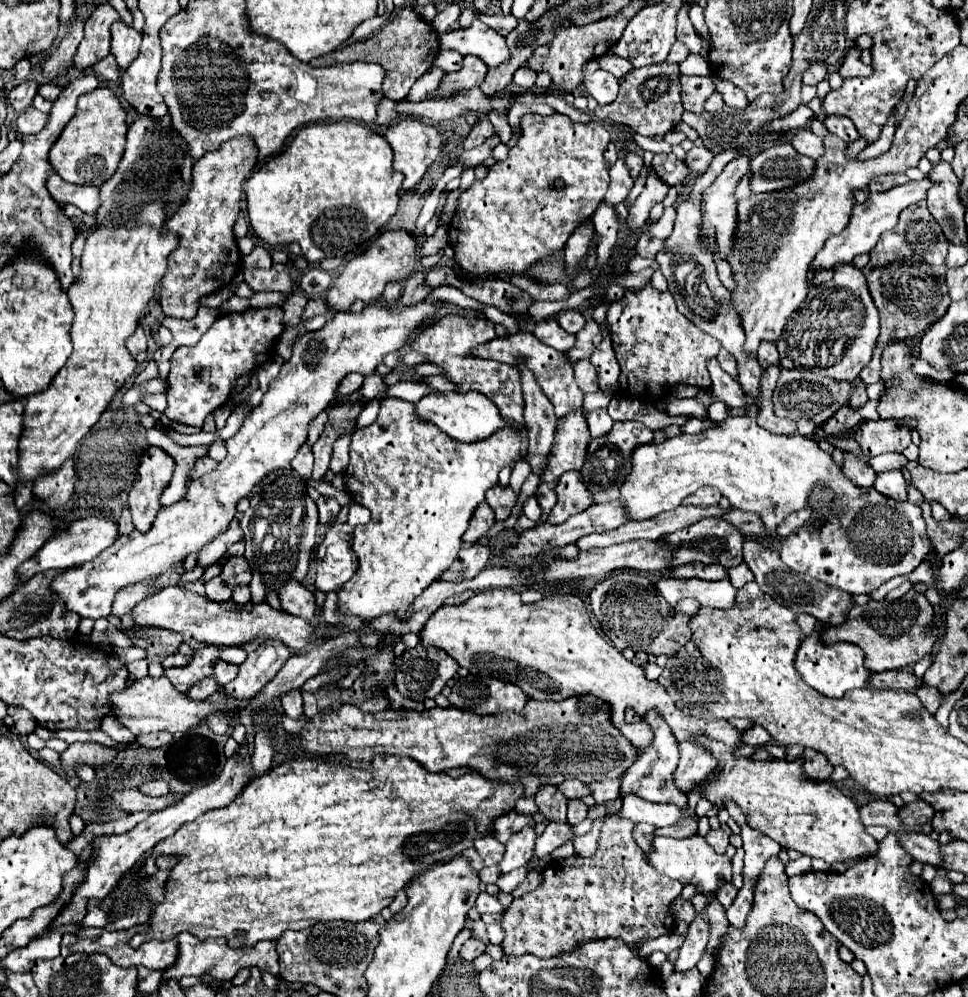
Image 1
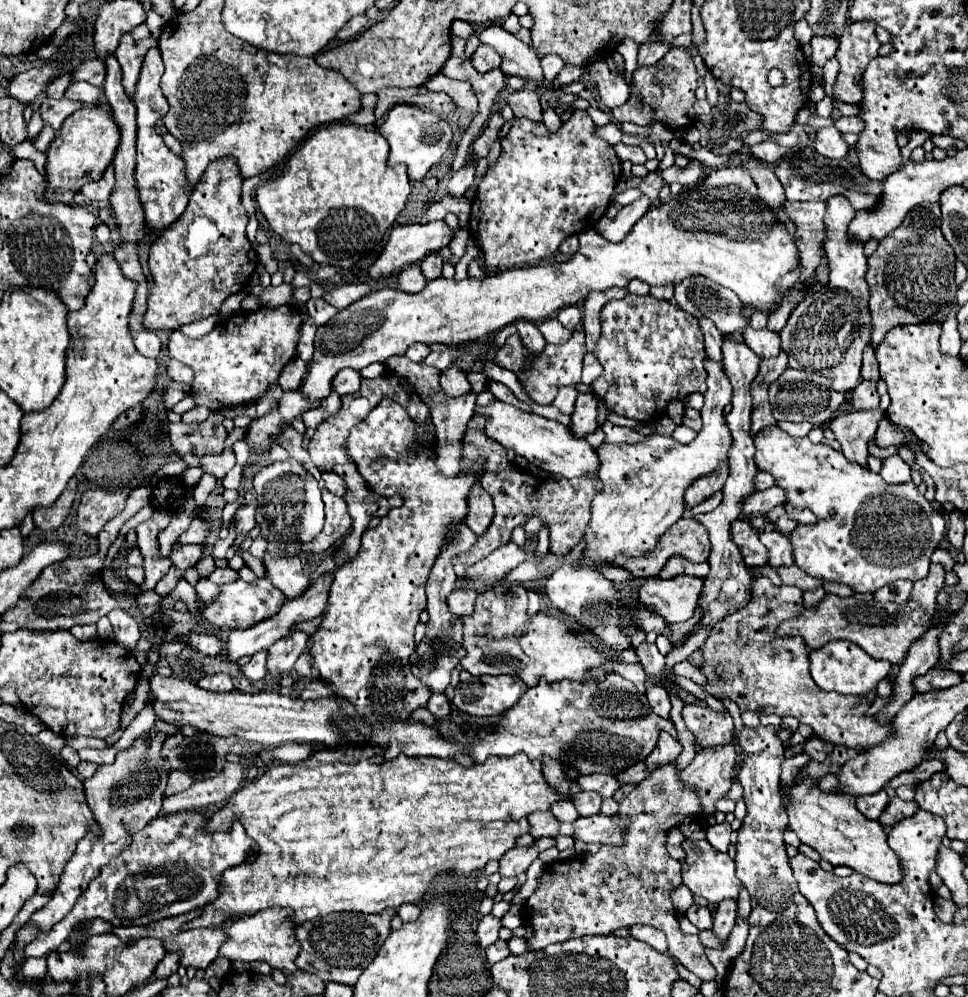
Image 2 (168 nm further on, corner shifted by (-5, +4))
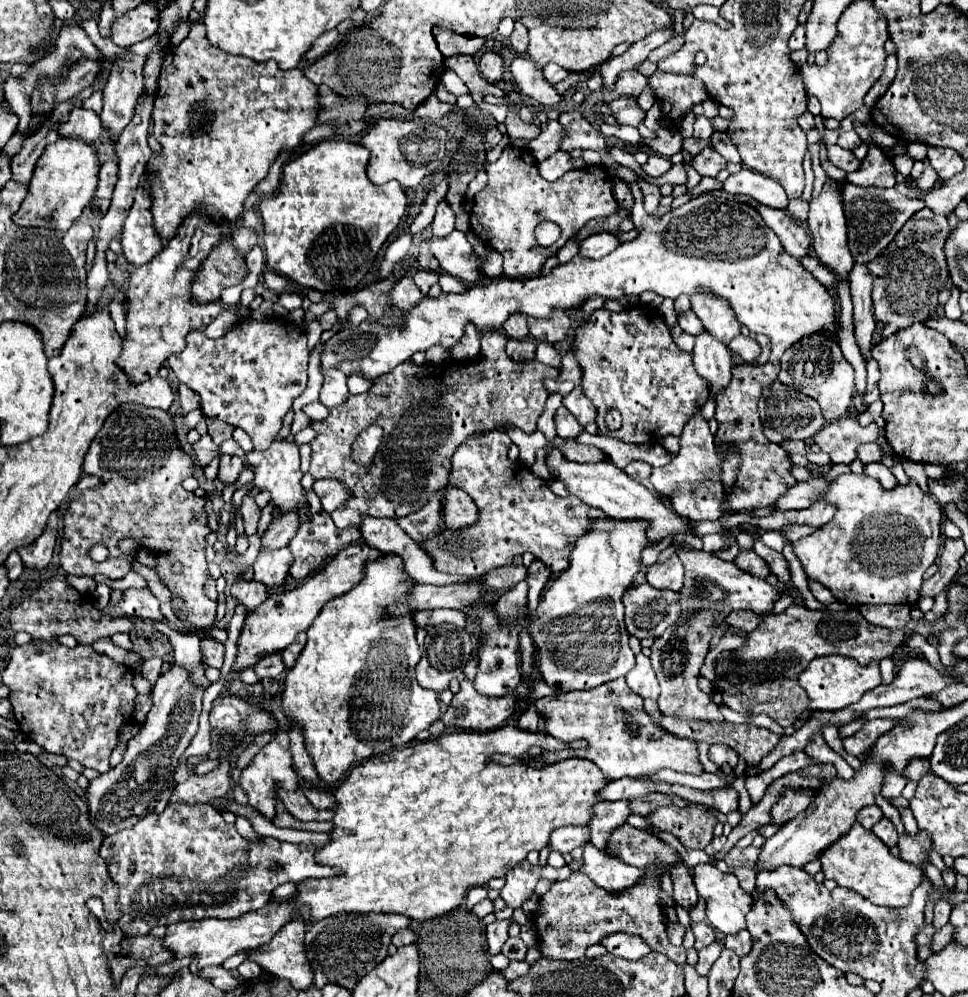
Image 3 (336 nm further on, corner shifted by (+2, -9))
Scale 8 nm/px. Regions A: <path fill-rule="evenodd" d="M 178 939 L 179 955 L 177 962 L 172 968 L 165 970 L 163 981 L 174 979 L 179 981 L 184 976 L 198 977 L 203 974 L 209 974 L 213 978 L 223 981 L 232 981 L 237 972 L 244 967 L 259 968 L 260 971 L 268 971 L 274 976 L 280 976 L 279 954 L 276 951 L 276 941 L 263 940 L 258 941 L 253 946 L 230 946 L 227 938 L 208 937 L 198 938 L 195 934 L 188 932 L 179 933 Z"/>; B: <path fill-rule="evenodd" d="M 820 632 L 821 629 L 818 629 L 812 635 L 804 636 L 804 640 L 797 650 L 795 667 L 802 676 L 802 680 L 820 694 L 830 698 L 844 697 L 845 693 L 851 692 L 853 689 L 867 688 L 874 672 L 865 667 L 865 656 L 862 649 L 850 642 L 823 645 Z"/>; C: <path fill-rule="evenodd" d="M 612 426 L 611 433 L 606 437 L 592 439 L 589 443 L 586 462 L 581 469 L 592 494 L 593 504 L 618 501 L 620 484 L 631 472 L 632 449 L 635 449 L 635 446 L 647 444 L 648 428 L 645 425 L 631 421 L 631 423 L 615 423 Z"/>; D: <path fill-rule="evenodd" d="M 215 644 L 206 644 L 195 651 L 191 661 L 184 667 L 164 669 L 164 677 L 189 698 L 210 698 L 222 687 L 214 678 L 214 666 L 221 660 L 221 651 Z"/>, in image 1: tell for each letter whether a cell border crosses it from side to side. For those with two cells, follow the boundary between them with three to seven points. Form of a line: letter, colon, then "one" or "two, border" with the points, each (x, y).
A: one
B: one
C: one
D: two, border (213, 676), (210, 675), (199, 680), (188, 692)

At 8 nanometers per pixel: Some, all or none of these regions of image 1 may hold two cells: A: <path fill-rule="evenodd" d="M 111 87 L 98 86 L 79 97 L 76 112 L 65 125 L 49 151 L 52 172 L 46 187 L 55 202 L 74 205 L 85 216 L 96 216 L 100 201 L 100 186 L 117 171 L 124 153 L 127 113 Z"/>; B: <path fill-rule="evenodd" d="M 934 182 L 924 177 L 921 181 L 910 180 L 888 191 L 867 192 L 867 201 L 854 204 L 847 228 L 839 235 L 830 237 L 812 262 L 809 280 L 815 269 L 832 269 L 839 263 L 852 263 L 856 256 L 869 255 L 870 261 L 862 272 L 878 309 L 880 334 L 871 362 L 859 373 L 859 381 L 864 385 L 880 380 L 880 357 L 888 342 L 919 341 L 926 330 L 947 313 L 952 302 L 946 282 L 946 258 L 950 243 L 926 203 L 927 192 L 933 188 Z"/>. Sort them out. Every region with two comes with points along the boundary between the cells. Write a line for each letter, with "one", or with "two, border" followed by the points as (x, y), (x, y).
A: two, border (52, 172), (55, 171), (68, 182), (90, 184), (99, 187)
B: two, border (925, 200), (907, 206), (898, 215), (894, 227), (884, 232), (878, 238), (869, 254)

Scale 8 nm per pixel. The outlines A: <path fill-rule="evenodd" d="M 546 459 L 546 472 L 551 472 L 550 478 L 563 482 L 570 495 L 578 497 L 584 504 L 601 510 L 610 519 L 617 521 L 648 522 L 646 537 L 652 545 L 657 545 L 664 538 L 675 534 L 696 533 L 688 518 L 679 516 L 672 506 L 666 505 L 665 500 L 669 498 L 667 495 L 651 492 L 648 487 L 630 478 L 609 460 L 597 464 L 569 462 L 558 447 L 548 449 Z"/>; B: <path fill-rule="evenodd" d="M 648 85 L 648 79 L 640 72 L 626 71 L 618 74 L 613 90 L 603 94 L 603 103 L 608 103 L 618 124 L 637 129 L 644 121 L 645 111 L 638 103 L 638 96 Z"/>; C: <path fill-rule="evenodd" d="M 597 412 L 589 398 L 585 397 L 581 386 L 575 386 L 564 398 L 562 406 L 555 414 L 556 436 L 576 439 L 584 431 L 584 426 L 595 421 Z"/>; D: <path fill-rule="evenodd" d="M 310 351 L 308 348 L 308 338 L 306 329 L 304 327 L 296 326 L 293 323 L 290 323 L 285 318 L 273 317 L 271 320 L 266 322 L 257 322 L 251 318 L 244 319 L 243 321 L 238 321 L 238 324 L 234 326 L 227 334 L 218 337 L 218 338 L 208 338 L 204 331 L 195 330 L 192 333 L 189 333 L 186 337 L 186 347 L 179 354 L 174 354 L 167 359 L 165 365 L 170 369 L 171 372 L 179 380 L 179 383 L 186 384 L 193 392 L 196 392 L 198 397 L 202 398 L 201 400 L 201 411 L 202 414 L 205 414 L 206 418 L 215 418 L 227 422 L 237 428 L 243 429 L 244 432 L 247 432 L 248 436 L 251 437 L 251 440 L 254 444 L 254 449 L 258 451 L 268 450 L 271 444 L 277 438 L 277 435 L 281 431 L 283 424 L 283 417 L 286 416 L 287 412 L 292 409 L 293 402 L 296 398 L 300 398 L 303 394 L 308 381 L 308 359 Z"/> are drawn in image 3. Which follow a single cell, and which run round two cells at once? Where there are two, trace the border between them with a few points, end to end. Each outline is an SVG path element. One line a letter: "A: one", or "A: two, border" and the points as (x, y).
A: one
B: two, border (636, 98), (634, 96), (621, 96), (608, 103)
C: two, border (562, 405), (574, 416), (583, 427)
D: one

